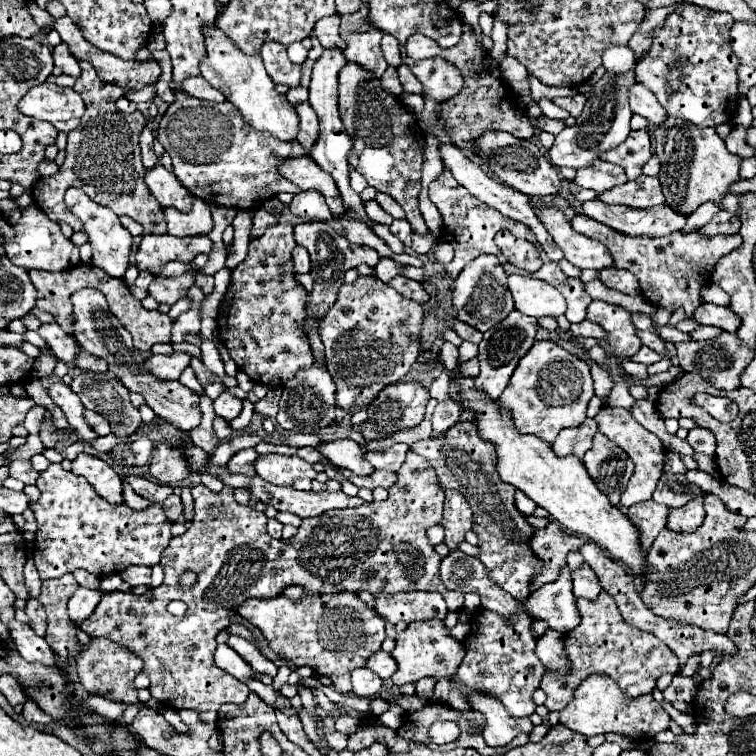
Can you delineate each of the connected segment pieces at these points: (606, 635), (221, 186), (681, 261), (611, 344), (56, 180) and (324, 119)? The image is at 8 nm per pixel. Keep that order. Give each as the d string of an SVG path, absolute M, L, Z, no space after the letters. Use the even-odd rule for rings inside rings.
M601 592L597 600L583 600L577 602L581 624L579 628L567 632L565 636L565 652L573 664L573 670L569 676L557 676L557 672L545 674L541 680L541 690L547 694L545 708L547 710L561 710L569 704L571 696L575 694L575 688L591 674L605 674L623 688L625 696L643 696L651 694L655 688L655 682L661 674L675 674L679 670L679 658L663 644L659 638L651 636L649 632L637 630L629 626L615 604L615 600ZM601 660L601 662L599 662Z
M177 92L175 102L159 122L157 138L171 156L173 172L181 184L193 196L209 204L255 210L279 192L301 192L295 184L279 174L279 162L305 156L303 146L297 140L283 142L269 132L253 130L243 122L241 112L237 112L231 102L211 104L187 96L185 92Z
M575 214L571 218L573 230L577 230L583 236L595 238L601 244L605 244L615 258L617 268L627 268L633 272L641 284L641 294L651 302L661 308L685 308L687 318L693 316L695 308L701 304L701 288L709 282L711 270L717 264L717 260L741 246L741 236L731 234L731 236L715 236L715 238L705 238L699 232L693 234L681 234L675 232L671 236L663 238L637 238L637 236L623 236L615 232L613 228L607 228L589 216Z
M593 300L593 304L587 308L587 320L597 322L605 330L607 350L615 358L629 358L641 348L641 340L637 338L635 326L631 322L631 312L625 308Z
M79 62L81 66L81 78L75 82L75 90L85 100L85 114L81 118L79 128L75 128L69 134L67 142L67 158L63 166L59 168L59 174L51 178L39 178L35 182L35 188L31 188L31 196L35 200L35 206L41 208L53 222L69 224L74 232L81 231L83 224L73 212L65 206L63 196L67 188L75 186L87 192L91 200L95 200L101 206L111 208L117 216L129 216L135 222L139 222L147 234L167 234L167 222L163 216L161 204L155 200L155 196L149 192L145 180L143 180L143 164L141 164L141 148L139 148L139 132L145 128L145 116L141 112L125 114L115 108L115 102L107 100L119 100L123 96L123 88L115 84L103 84L99 80L95 68L91 68L89 62Z
M325 50L323 56L313 66L313 76L311 76L311 84L309 84L309 104L319 118L319 138L311 148L311 158L325 172L329 172L335 178L337 188L339 188L341 198L343 198L343 204L345 204L345 210L351 210L351 216L355 216L355 220L363 220L363 224L373 228L373 222L365 214L365 204L363 204L361 196L349 184L347 158L349 158L349 152L353 148L353 140L347 136L347 132L341 124L341 118L339 118L339 110L337 110L337 86L339 86L337 76L339 76L339 70L343 68L343 64L345 64L345 58L343 58L341 50Z

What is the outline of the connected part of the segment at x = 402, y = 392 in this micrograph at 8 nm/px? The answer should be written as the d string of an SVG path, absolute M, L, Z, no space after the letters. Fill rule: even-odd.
M401 380L401 382L389 384L387 388L381 390L379 398L367 408L369 420L365 422L363 438L365 440L381 440L381 438L389 438L391 434L395 434L403 428L417 426L425 416L427 402L429 402L429 392L417 380Z

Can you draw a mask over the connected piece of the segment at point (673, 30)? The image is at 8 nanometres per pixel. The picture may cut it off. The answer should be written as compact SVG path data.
M685 4L679 12L673 12L667 16L667 22L661 30L655 32L653 46L645 58L639 60L635 66L637 82L641 82L647 90L651 90L659 104L667 110L669 116L683 118L699 128L711 126L717 128L719 124L733 122L733 116L737 112L737 100L739 100L739 58L733 54L729 44L729 30L733 26L731 16L727 12L711 12L709 8L701 8L695 4Z

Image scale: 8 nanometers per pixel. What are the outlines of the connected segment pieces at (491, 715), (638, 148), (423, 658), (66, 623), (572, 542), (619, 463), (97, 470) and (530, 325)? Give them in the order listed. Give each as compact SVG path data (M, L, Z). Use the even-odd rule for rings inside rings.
M461 688L461 692L465 692L469 708L485 716L487 725L483 730L483 737L489 746L505 746L517 734L529 734L533 730L529 718L513 718L501 704L501 700L497 700L495 696L471 688Z
M633 130L623 144L613 150L601 152L601 160L611 164L621 164L631 180L641 176L645 162L651 158L651 140L647 130Z
M415 620L407 626L405 632L397 634L395 640L397 640L397 646L391 654L397 662L397 672L391 676L395 686L417 682L425 676L431 676L435 680L441 680L441 678L451 680L457 674L457 668L467 652L465 646L449 634L449 628L443 624L443 620Z
M65 574L61 578L43 582L41 596L37 598L47 612L47 636L45 640L53 648L53 652L67 660L75 658L79 652L79 642L75 638L75 624L67 616L67 602L77 590L77 582L73 574Z
M549 522L545 528L537 530L531 536L531 552L535 556L539 556L539 560L543 560L543 568L541 572L531 580L531 588L529 592L539 590L543 584L553 582L553 574L555 574L555 554L567 554L571 548L581 548L587 540L581 536L573 536L567 534L565 530L561 530L555 522Z
M601 432L593 436L592 443L591 450L583 456L583 462L597 488L607 494L613 506L617 506L633 474L631 458Z
M79 454L73 460L71 472L87 478L95 492L109 504L123 504L123 482L107 462L89 454Z
M513 310L503 322L499 322L495 328L487 330L481 344L479 344L479 364L481 364L481 374L475 378L475 384L485 390L493 400L501 396L505 386L509 384L509 378L513 370L517 368L519 360L529 352L529 348L535 344L535 334L539 330L539 324L535 318L529 318L517 310Z

